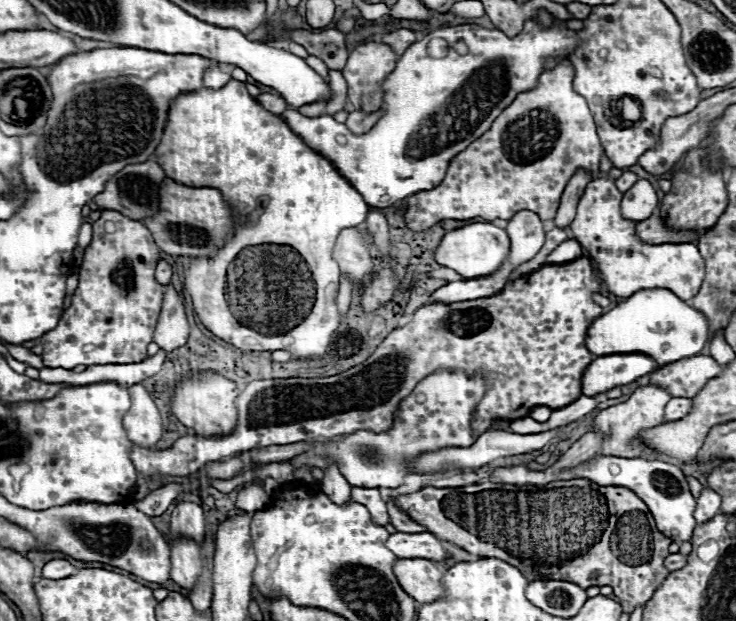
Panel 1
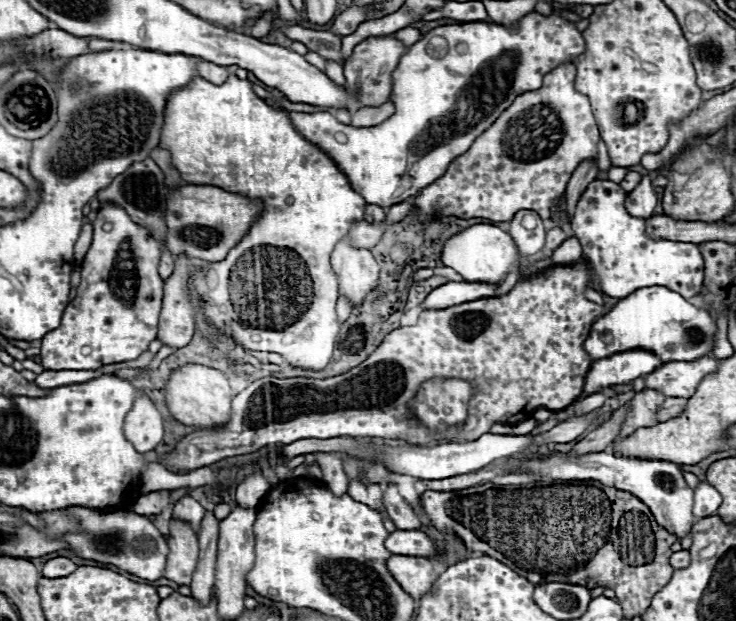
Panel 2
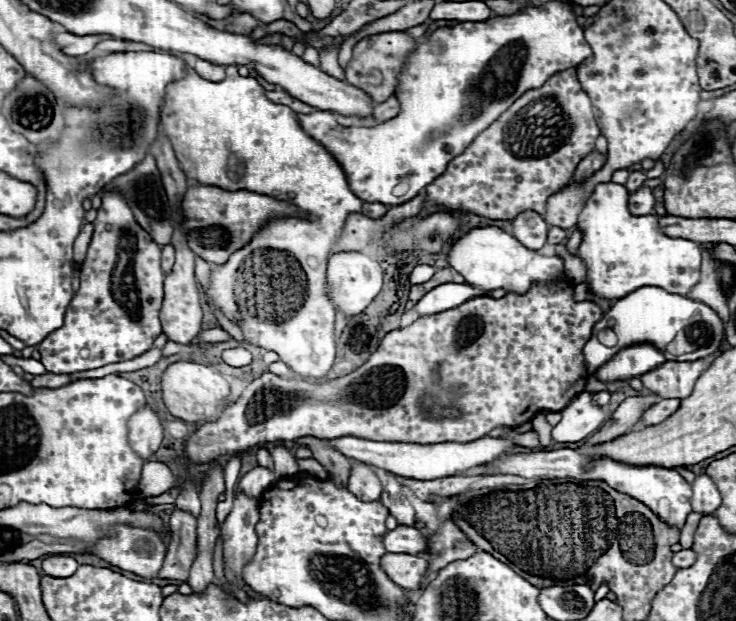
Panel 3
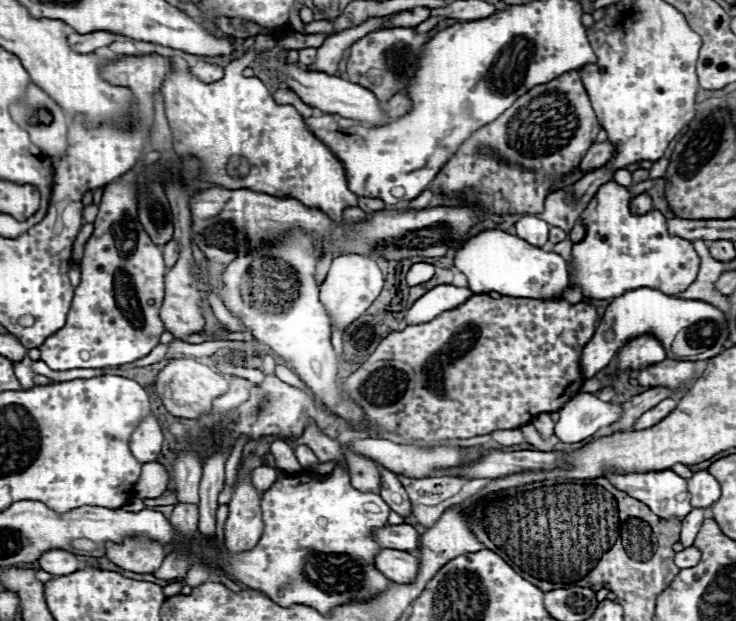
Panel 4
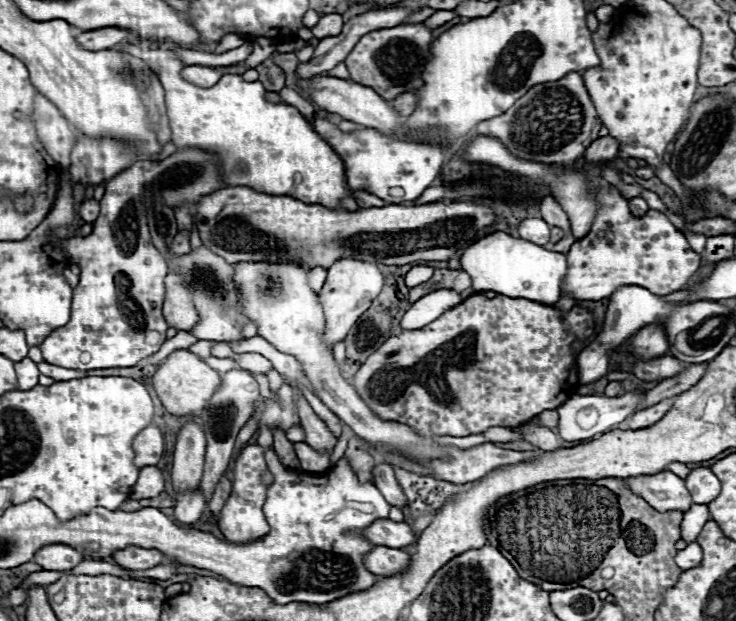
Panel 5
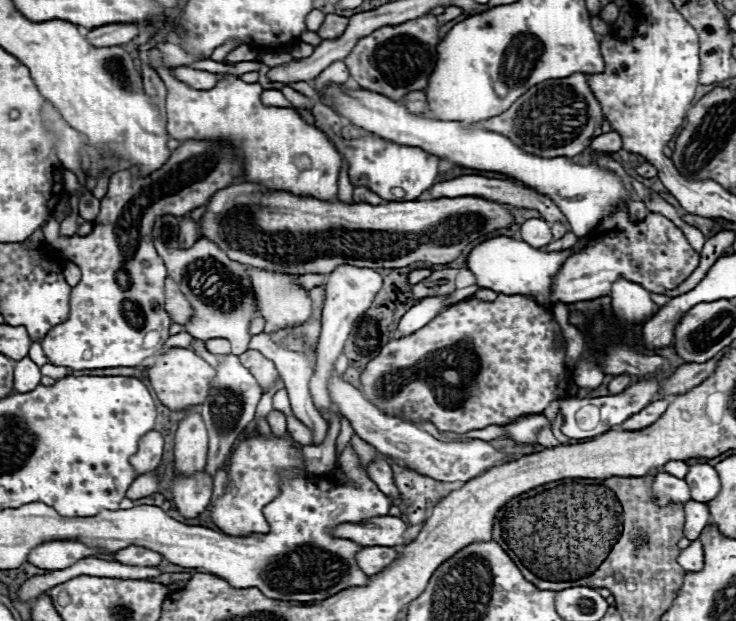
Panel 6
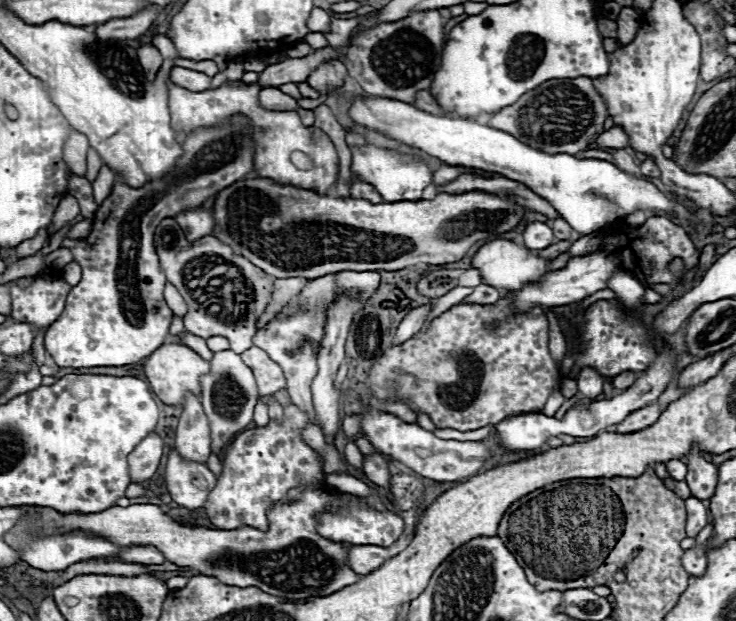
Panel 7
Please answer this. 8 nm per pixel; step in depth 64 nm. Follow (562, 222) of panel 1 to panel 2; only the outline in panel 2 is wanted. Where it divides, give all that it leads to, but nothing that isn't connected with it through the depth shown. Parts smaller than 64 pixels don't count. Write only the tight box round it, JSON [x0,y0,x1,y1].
[564,160,598,214]

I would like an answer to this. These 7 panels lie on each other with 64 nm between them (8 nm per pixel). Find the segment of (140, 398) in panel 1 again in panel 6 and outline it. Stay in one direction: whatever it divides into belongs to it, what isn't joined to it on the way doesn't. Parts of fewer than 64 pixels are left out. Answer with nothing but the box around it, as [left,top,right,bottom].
[130,430,164,476]

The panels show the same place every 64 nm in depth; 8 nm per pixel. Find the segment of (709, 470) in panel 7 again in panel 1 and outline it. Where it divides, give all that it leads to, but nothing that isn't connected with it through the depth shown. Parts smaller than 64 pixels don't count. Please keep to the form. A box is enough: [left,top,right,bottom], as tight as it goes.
[694,488,720,524]

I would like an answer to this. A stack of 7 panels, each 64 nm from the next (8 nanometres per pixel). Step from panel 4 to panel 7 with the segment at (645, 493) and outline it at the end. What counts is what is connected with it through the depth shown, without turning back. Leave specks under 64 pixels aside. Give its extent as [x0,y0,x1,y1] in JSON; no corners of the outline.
[664,478,692,498]

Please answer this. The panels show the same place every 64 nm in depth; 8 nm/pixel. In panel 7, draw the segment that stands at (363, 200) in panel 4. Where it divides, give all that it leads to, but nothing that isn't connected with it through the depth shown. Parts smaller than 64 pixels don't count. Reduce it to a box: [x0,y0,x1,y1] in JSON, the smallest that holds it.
[350,176,384,202]

